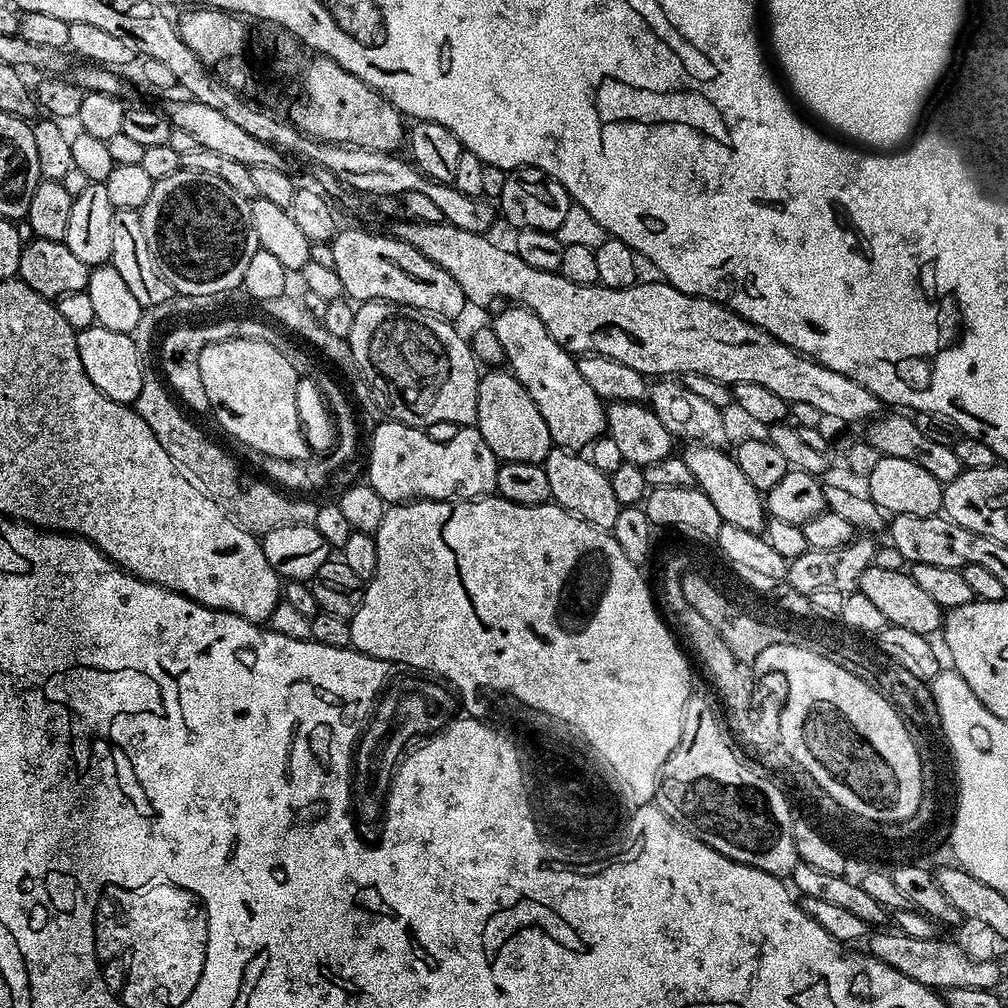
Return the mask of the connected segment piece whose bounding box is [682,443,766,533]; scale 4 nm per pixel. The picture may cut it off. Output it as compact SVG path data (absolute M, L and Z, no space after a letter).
M689 443L682 455L686 466L690 466L690 474L696 479L695 487L700 488L714 502L721 521L730 526L738 526L741 530L763 533L766 528L766 500L762 493L751 484L746 474L742 474L735 455L724 448L712 448L709 444Z

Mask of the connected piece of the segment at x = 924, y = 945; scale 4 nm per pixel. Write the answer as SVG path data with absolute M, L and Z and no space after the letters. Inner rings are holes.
M876 930L867 937L867 951L878 962L898 970L898 974L906 974L914 982L933 990L943 990L954 986L967 988L997 987L1000 980L1000 968L992 960L975 960L967 956L952 940L940 940L936 936L930 938L908 937L899 930Z

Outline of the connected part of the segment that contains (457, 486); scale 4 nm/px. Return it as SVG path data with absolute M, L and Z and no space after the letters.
M391 418L385 419L385 424L380 424L372 432L372 445L368 448L368 476L367 483L385 500L385 502L411 502L414 500L474 500L482 496L495 493L496 490L496 469L498 461L495 454L490 450L490 446L486 446L486 438L482 438L482 434L474 426L464 426L453 434L449 440L435 440L423 428L412 428L408 424L402 424L399 420Z

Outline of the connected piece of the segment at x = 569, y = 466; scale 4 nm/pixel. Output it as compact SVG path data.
M555 446L550 450L550 454L546 454L543 466L546 470L546 479L550 481L550 494L555 503L594 526L605 530L612 529L622 505L614 494L611 475L600 470L587 455Z

